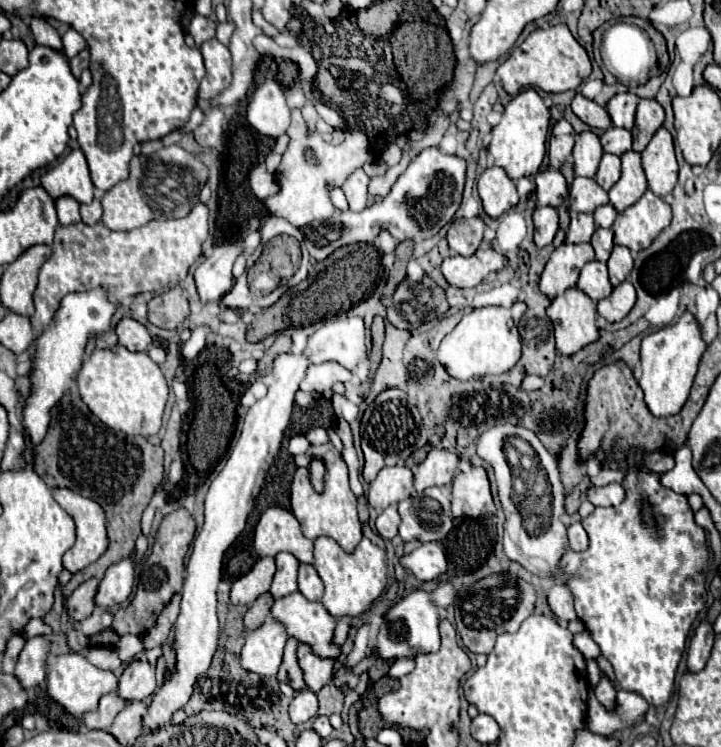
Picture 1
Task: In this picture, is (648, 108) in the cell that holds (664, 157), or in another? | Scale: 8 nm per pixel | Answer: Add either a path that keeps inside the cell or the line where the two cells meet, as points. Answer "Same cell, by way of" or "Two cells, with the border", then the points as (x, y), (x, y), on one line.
Two cells, with the border (641, 154), (657, 132), (657, 129), (663, 126)

